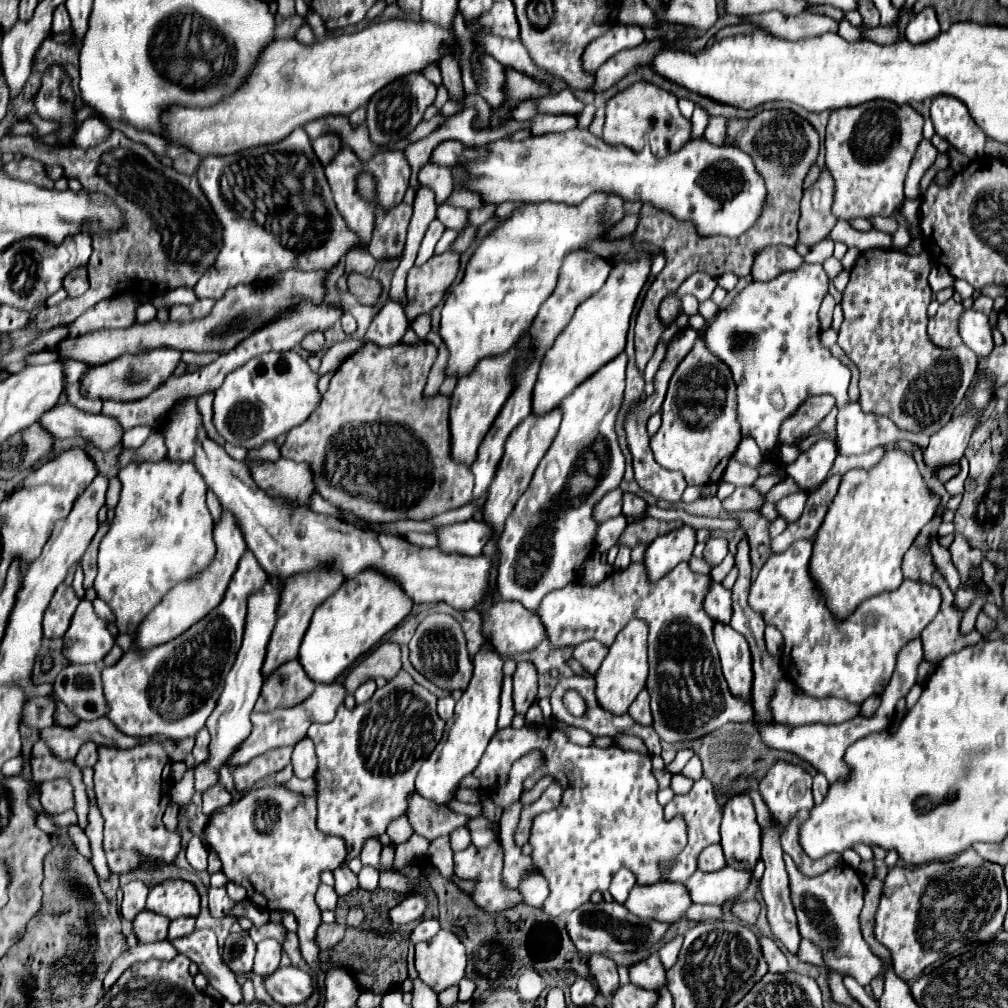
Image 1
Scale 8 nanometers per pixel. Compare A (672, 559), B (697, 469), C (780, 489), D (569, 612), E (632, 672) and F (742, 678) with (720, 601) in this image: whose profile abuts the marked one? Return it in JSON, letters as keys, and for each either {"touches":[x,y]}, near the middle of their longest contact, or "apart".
{"A":"apart","B":"apart","C":"apart","D":{"touches":[704,607]},"E":"apart","F":{"touches":[721,623]}}

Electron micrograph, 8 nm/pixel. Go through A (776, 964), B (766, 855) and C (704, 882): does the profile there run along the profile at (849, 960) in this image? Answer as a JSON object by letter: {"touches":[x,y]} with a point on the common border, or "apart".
{"A":"apart","B":{"touches":[790,897]},"C":"apart"}

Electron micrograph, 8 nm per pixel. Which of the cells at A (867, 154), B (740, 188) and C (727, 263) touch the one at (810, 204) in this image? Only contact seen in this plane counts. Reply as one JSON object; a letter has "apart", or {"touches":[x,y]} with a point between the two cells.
{"A":{"touches":[834,192]},"B":"apart","C":{"touches":[798,217]}}

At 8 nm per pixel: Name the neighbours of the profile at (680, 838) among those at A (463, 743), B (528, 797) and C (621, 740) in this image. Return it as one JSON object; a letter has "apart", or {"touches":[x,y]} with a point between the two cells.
{"A":{"touches":[483,752]},"B":{"touches":[539,779]},"C":{"touches":[631,749]}}

